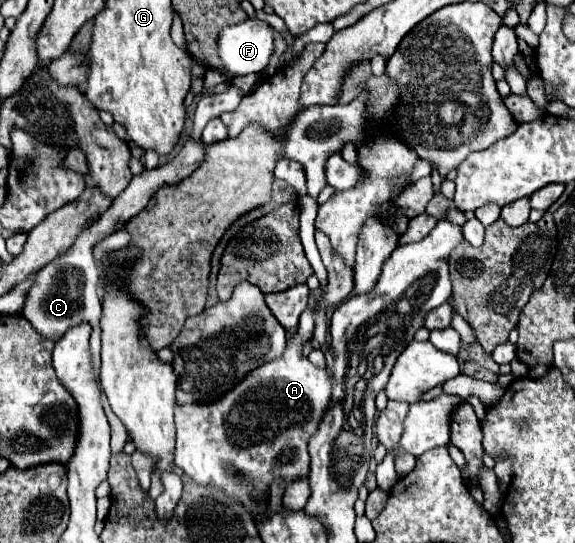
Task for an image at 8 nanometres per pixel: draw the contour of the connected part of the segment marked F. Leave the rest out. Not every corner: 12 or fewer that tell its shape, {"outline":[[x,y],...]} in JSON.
{"outline":[[247,19],[221,31],[227,71],[259,73],[275,53],[267,21]]}

